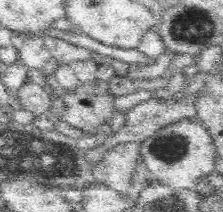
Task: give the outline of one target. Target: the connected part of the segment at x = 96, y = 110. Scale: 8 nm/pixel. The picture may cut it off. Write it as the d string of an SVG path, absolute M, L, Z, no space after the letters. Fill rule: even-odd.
M109 90L105 95L72 92L59 98L53 97L52 106L57 109L59 119L83 133L95 133L103 123L115 120L115 96Z

